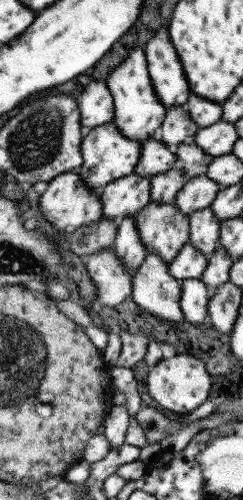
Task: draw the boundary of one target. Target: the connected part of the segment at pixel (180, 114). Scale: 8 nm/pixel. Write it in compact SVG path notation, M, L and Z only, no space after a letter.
M171 106L165 110L164 119L157 130L157 140L163 142L165 147L177 147L190 140L197 128L185 106Z

